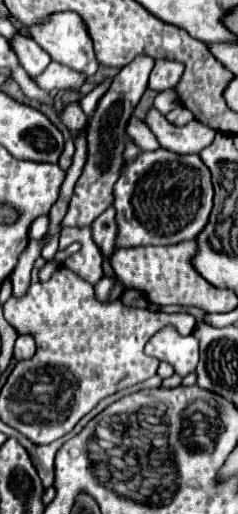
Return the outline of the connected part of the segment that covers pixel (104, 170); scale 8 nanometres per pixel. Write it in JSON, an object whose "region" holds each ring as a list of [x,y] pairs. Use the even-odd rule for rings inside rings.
{"region":[[[140,55],[134,59],[134,63],[128,63],[126,67],[120,69],[120,73],[114,77],[110,89],[106,95],[100,99],[92,121],[88,123],[88,161],[84,165],[84,171],[76,183],[74,197],[70,201],[68,213],[62,221],[62,227],[88,227],[92,221],[112,205],[112,187],[116,179],[120,177],[122,169],[122,151],[124,151],[124,137],[126,137],[126,121],[130,119],[136,103],[140,101],[142,93],[148,87],[148,75],[154,67],[154,59],[148,55]]]}

